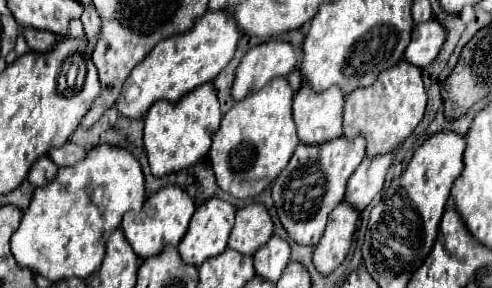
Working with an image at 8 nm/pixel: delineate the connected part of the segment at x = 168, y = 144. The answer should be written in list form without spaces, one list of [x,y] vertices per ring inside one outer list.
[[[203,84],[195,88],[193,92],[185,94],[177,104],[171,104],[167,100],[155,102],[145,114],[145,136],[143,136],[151,174],[165,176],[171,172],[179,172],[187,166],[193,166],[197,160],[201,160],[211,148],[211,138],[213,132],[217,132],[219,122],[221,112],[217,94],[213,92],[213,84]]]

